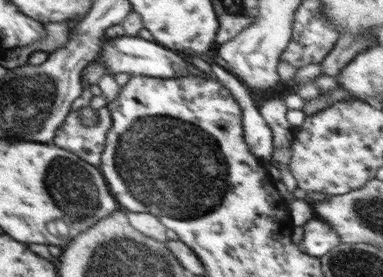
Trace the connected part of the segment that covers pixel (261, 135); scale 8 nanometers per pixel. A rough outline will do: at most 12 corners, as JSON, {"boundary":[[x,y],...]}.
{"boundary":[[220,65],[218,81],[229,89],[243,113],[243,136],[250,152],[271,161],[273,133],[250,89]]}

